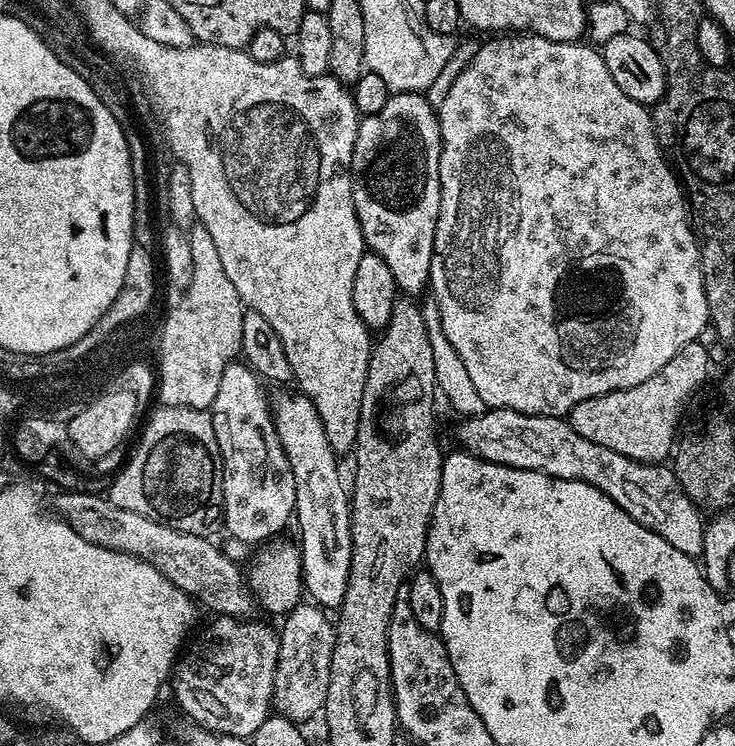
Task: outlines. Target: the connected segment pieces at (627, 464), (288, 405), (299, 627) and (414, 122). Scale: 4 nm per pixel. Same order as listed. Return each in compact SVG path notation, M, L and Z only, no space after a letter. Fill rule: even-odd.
M488 408L480 413L481 416L462 421L456 432L463 451L495 464L586 482L594 490L602 490L610 502L618 502L634 522L654 530L654 534L666 538L682 554L693 558L702 554L705 517L700 517L701 509L686 494L671 467L636 461L590 442L572 429L567 419L558 416L531 416L505 408Z
M280 390L277 396L273 395L270 400L272 409L272 421L276 423L278 430L278 438L282 442L282 450L286 450L286 458L290 462L290 470L294 470L294 486L296 487L296 510L294 513L295 527L300 527L300 540L298 539L298 547L300 549L300 565L304 571L304 592L307 593L317 605L320 606L338 606L344 601L346 594L346 586L348 585L348 575L350 574L350 562L352 561L352 505L350 503L350 492L347 487L340 485L340 468L336 465L338 453L330 446L330 442L326 439L326 430L322 426L322 418L318 418L318 410L314 410L314 402L310 402L310 398L306 398L299 391L284 392L288 390Z
M301 602L283 617L284 629L279 629L280 649L276 663L276 684L274 687L274 708L288 720L305 722L319 713L326 702L326 690L330 686L330 658L336 645L336 629L323 607L312 602Z
M419 92L389 95L378 114L361 119L352 151L352 197L362 238L367 251L378 254L390 266L397 289L408 298L419 297L429 287L440 209L440 118L428 98Z

